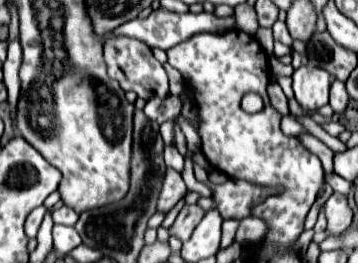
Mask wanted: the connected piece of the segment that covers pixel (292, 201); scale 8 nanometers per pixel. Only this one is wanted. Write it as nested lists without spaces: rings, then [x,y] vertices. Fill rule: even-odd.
[[[232,29],[226,33],[198,33],[166,53],[168,63],[188,79],[200,117],[198,133],[202,137],[202,153],[210,165],[232,179],[282,189],[252,209],[252,215],[264,219],[270,227],[262,245],[294,243],[304,231],[304,219],[324,185],[324,171],[314,153],[304,149],[296,137],[284,137],[280,131],[282,115],[270,105],[266,93],[270,77],[264,49],[254,37]],[[250,91],[264,99],[260,113],[246,113],[240,107],[240,99]]]

